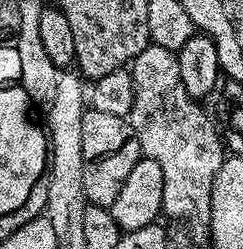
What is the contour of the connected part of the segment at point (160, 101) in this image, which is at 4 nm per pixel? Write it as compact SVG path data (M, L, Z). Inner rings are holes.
M153 44L146 46L144 52L140 52L140 56L136 56L132 63L132 73L134 75L134 106L128 115L130 127L134 129L135 134L138 135L138 143L142 149L143 158L151 158L156 160L156 164L160 166L160 172L164 174L164 200L162 201L162 211L166 216L172 217L173 221L186 224L194 224L196 226L205 227L209 223L210 218L210 194L212 192L212 180L214 174L220 172L224 161L224 153L222 154L222 146L224 150L224 142L220 137L219 127L216 125L215 119L210 118L201 110L199 103L192 96L188 96L188 92L184 88L184 80L180 80L180 64L178 63L177 53L168 48L160 48Z

